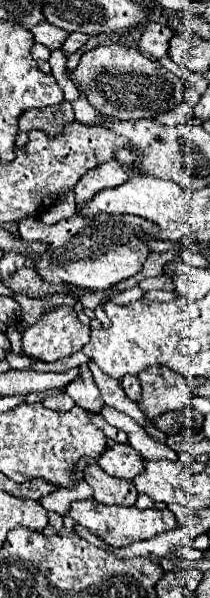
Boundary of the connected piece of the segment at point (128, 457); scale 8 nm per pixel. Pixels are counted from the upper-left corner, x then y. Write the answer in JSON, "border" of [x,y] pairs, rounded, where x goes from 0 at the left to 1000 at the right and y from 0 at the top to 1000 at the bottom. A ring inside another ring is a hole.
{"border":[[[552,741],[543,747],[524,747],[476,768],[467,778],[533,798],[562,801],[638,801],[648,794],[667,794],[667,788],[686,788],[676,778],[676,761],[629,751],[619,744],[571,744]]]}

